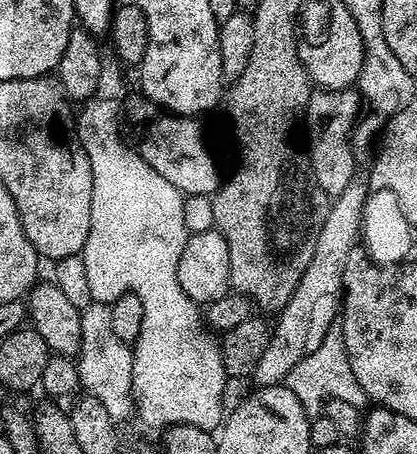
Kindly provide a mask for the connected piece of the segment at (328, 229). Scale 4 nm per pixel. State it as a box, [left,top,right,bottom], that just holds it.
[251,180,369,387]

